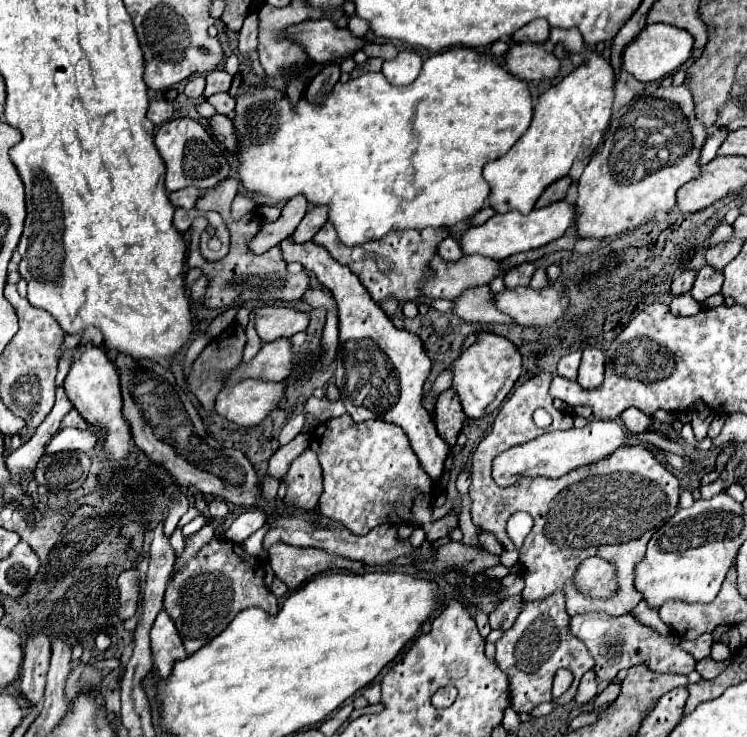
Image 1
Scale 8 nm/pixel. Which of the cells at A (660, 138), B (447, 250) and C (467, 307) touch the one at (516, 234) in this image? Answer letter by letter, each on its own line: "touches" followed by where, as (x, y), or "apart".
A: touches (576, 214)
B: touches (461, 248)
C: apart

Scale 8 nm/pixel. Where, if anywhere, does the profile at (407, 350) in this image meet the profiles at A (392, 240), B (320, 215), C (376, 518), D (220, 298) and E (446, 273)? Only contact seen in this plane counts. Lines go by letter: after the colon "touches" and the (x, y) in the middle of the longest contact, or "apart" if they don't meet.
A: touches (348, 268)
B: touches (300, 242)
C: touches (404, 432)
D: touches (282, 254)
E: apart

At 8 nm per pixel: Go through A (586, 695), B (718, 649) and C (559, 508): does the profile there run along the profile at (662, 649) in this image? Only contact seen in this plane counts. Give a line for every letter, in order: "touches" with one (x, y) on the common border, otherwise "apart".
A: touches (595, 673)
B: apart
C: touches (600, 612)

